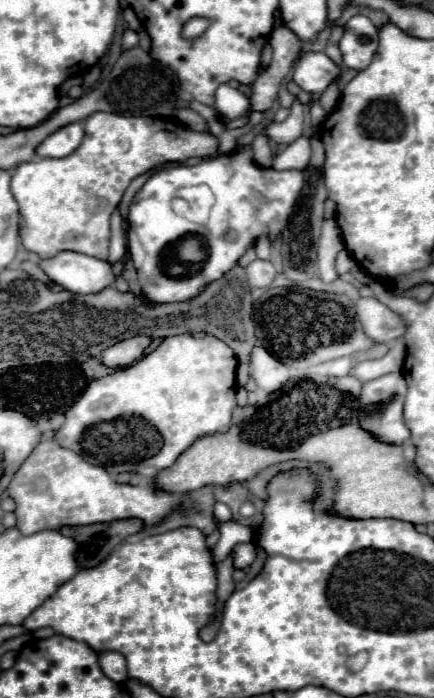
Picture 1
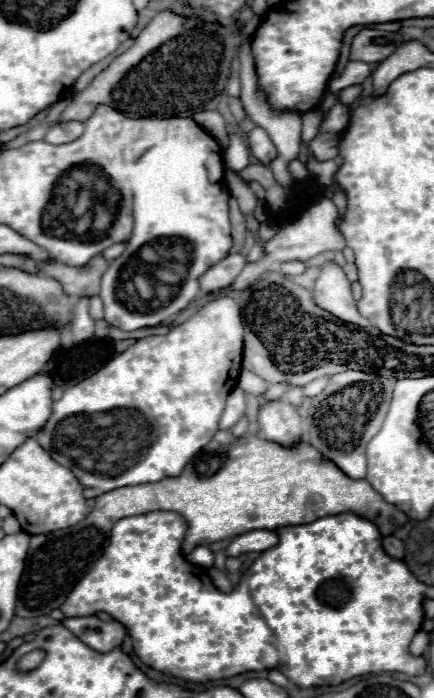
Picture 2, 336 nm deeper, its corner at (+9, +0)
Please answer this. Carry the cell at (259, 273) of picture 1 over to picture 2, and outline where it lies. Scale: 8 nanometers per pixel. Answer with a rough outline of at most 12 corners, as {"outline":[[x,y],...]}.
{"outline":[[230,254],[200,278],[202,292],[230,286],[246,258]]}

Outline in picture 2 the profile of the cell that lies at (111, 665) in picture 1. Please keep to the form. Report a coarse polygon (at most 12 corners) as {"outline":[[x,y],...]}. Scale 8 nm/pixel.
{"outline":[[98,616],[64,618],[60,624],[92,650],[118,648],[124,628]]}

